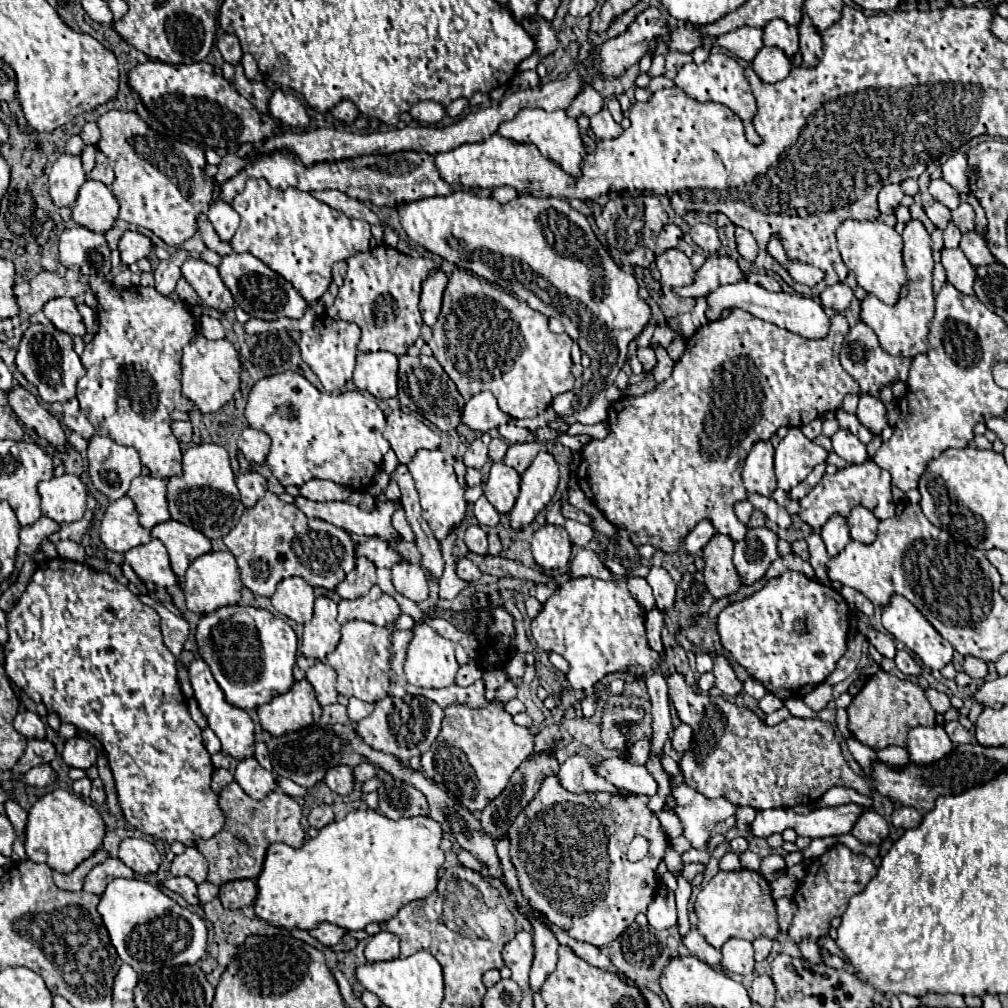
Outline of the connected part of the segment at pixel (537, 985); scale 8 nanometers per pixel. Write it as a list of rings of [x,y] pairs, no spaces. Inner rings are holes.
[[[532,919],[532,925],[534,925],[536,953],[534,953],[534,963],[530,969],[530,989],[532,989],[532,993],[538,993],[544,985],[546,977],[550,977],[550,973],[556,969],[558,941],[540,919]]]

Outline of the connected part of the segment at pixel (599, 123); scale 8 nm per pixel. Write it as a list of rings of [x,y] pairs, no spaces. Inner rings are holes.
[[[602,107],[600,113],[590,117],[590,129],[598,139],[612,139],[622,133],[622,127],[612,119],[608,107]]]

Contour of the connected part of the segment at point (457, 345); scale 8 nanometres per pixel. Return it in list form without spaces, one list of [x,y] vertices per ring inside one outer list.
[[[456,269],[448,279],[448,285],[444,289],[442,313],[436,325],[432,327],[432,339],[428,345],[432,345],[436,361],[456,383],[464,399],[470,399],[480,391],[490,391],[498,399],[500,411],[508,413],[514,419],[536,417],[552,403],[556,395],[566,393],[574,387],[574,363],[570,357],[572,339],[566,333],[552,333],[548,329],[548,317],[528,307],[526,301],[512,297],[512,293],[508,293],[506,289],[482,277],[476,277],[464,269]]]

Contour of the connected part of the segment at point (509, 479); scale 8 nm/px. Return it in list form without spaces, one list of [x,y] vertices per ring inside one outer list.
[[[494,463],[484,487],[484,497],[500,515],[510,513],[520,489],[520,475],[504,463]]]

